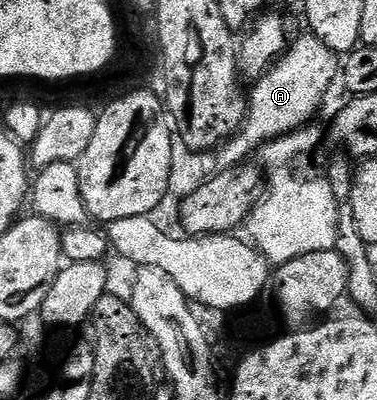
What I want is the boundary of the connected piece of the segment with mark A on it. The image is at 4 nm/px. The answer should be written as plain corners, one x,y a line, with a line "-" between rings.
304,33
295,42
293,40
265,75
255,80
255,86
248,95
246,122
230,140
215,150
215,168
220,171
235,169
249,158
246,156
253,149
255,152
267,141
294,133
309,124
330,87
334,81
337,82
340,72
339,54
334,53
320,38

